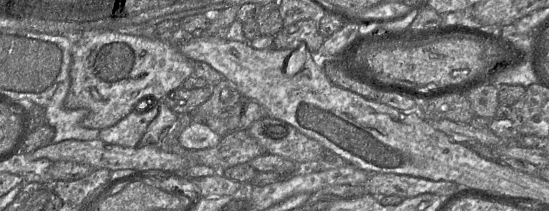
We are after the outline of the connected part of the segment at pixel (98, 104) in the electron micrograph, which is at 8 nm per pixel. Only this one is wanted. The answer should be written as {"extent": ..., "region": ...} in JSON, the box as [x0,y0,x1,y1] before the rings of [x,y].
{"extent":[64,30,194,130],"region":[[[113,30],[85,31],[73,44],[71,84],[64,106],[71,110],[88,109],[89,114],[82,120],[82,126],[101,130],[116,124],[136,110],[136,105],[145,98],[151,98],[153,102],[161,101],[171,91],[182,87],[183,82],[193,74],[194,60],[184,56],[170,41],[121,34]]]}

